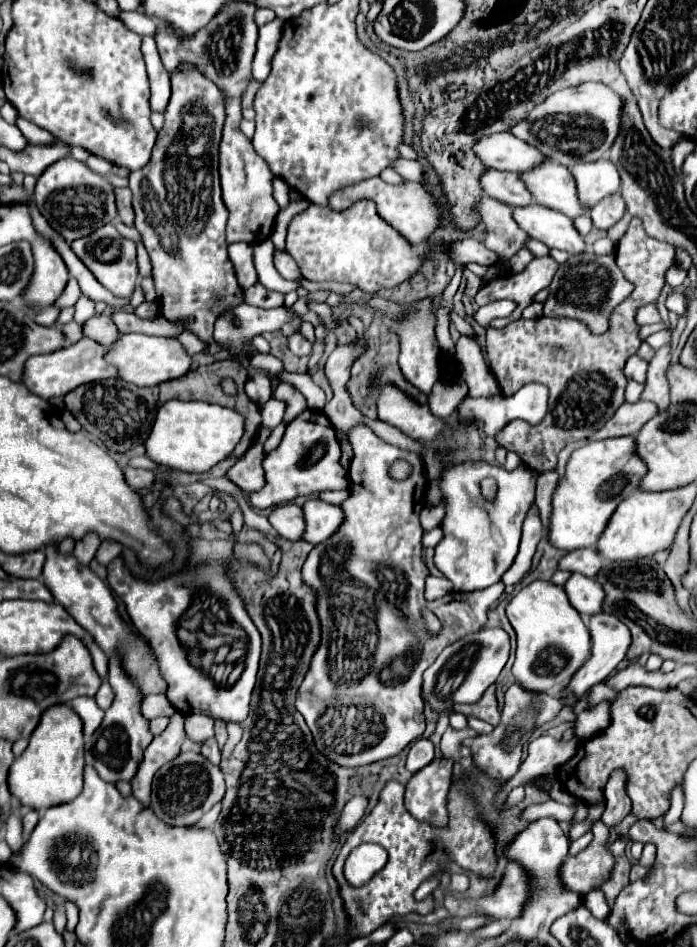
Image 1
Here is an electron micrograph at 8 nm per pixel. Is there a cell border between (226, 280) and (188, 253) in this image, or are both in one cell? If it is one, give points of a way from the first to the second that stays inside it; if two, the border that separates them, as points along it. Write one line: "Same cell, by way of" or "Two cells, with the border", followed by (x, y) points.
Same cell, by way of (207, 268)

